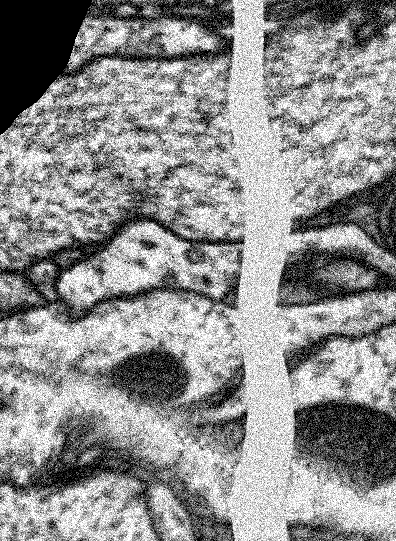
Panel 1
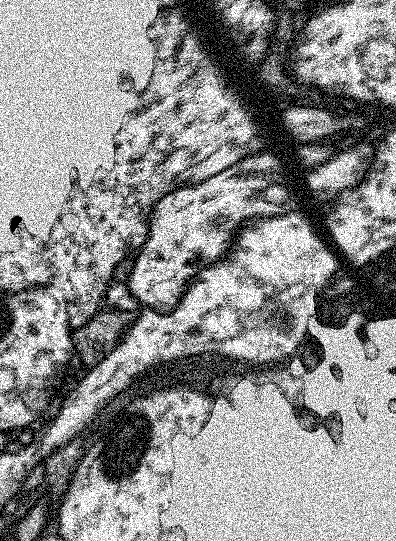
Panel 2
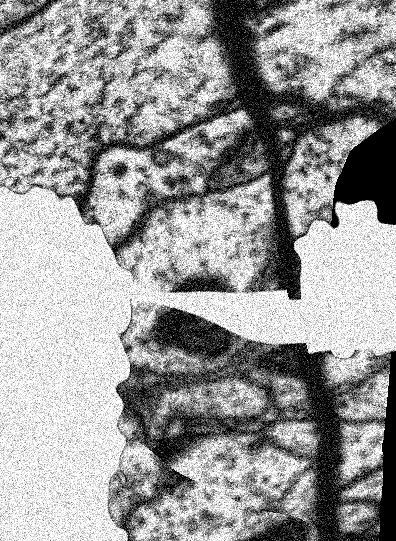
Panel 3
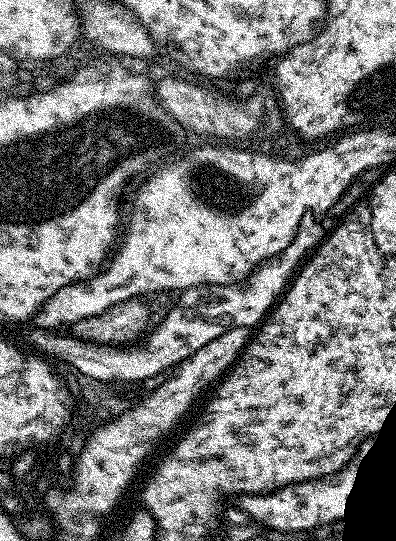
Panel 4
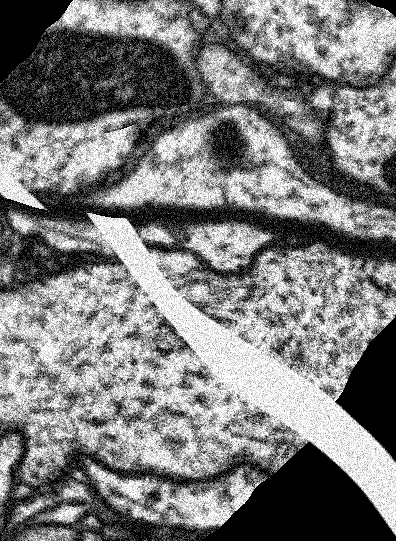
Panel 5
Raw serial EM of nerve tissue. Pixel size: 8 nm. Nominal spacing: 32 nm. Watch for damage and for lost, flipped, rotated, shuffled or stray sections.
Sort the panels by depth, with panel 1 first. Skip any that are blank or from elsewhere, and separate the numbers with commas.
1, 3, 4, 5, 2

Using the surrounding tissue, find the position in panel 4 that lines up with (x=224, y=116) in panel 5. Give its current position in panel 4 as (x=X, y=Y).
(x=200, y=162)

